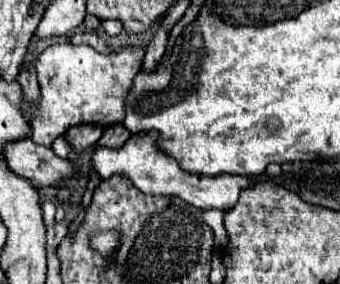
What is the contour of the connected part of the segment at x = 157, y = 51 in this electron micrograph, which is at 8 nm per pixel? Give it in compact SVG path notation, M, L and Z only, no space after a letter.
M159 26L159 30L155 32L153 40L147 46L147 52L145 52L145 58L143 58L143 70L147 70L147 72L153 72L155 70L155 64L165 54L167 40L169 40L169 32L163 26Z

